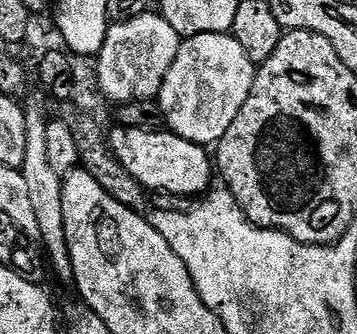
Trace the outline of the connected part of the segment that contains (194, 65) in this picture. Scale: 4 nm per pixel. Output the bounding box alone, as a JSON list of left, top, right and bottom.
[157,33,256,145]

